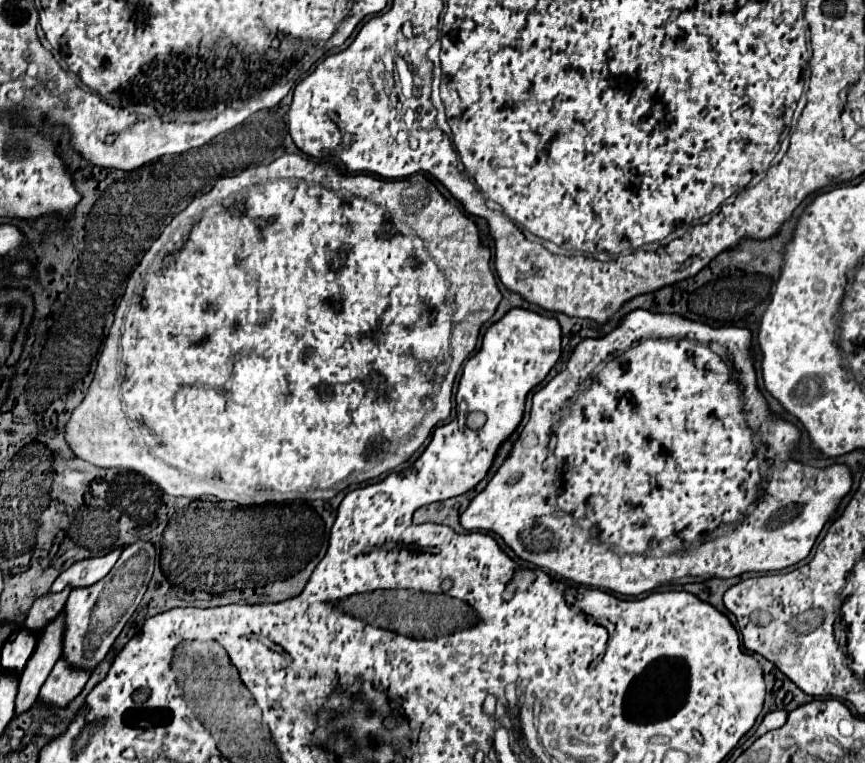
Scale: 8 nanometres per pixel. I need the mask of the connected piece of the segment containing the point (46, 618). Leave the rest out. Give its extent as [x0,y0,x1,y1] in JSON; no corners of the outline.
[25,587,71,631]

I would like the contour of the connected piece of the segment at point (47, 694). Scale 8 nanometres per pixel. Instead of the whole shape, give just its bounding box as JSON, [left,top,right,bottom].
[41,657,87,707]

